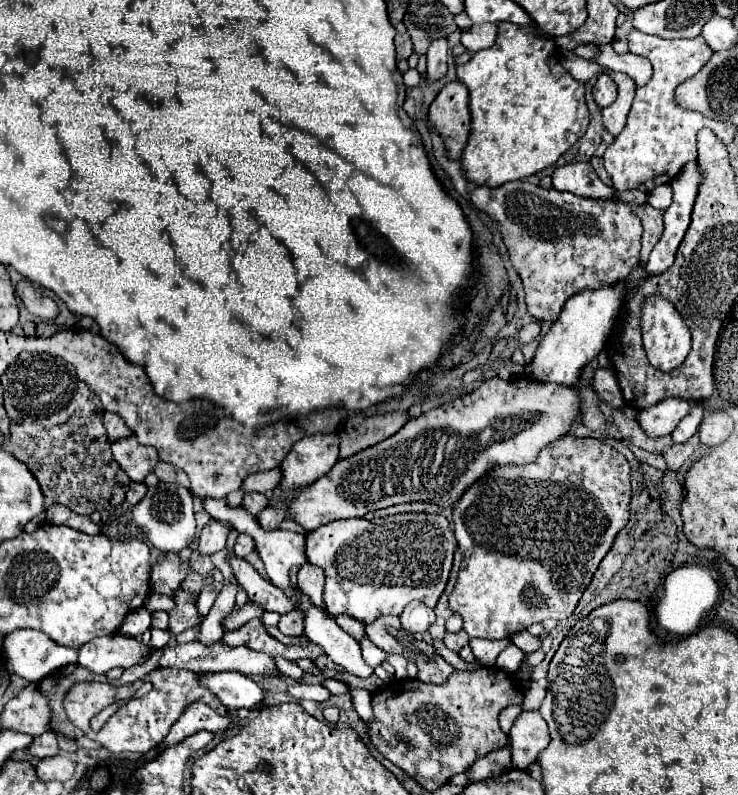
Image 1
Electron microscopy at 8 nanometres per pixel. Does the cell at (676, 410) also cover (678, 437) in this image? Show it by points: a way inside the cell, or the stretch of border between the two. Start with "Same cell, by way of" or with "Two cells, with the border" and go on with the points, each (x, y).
Two cells, with the border (671, 435), (677, 428), (680, 420), (683, 420), (688, 415), (693, 403)

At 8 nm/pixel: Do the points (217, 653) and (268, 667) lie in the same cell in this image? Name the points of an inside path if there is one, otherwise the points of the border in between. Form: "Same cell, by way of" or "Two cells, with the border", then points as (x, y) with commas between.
Same cell, by way of (222, 651), (260, 662)

